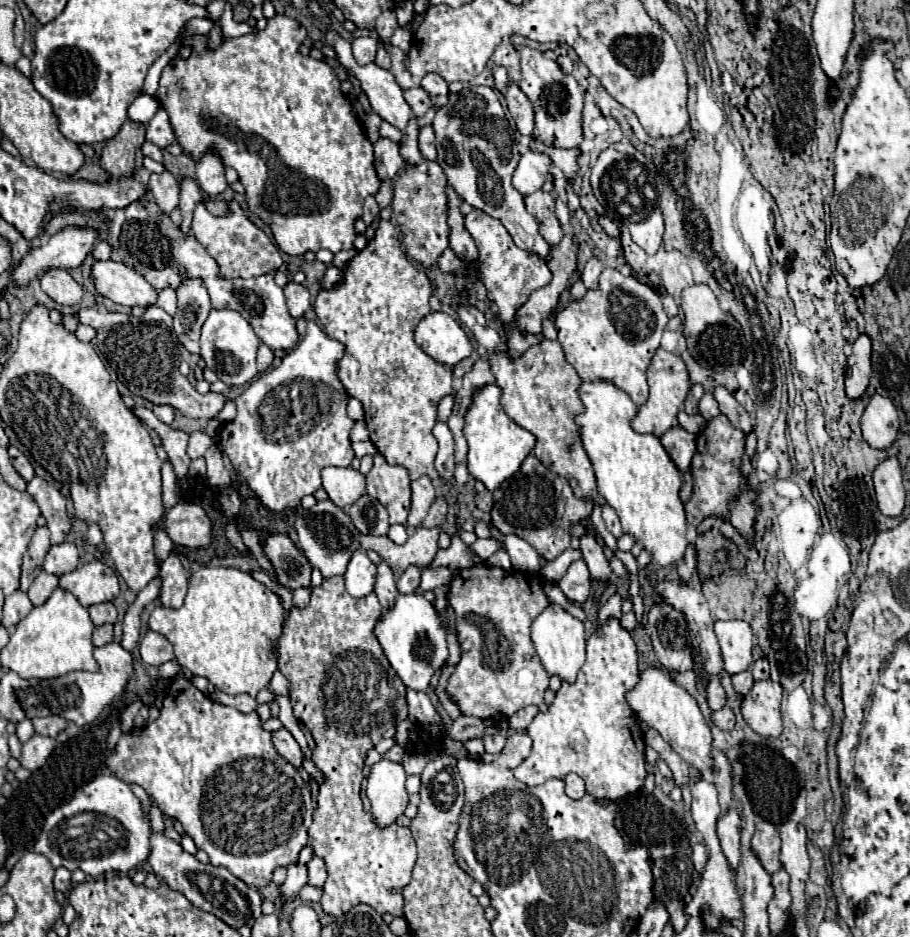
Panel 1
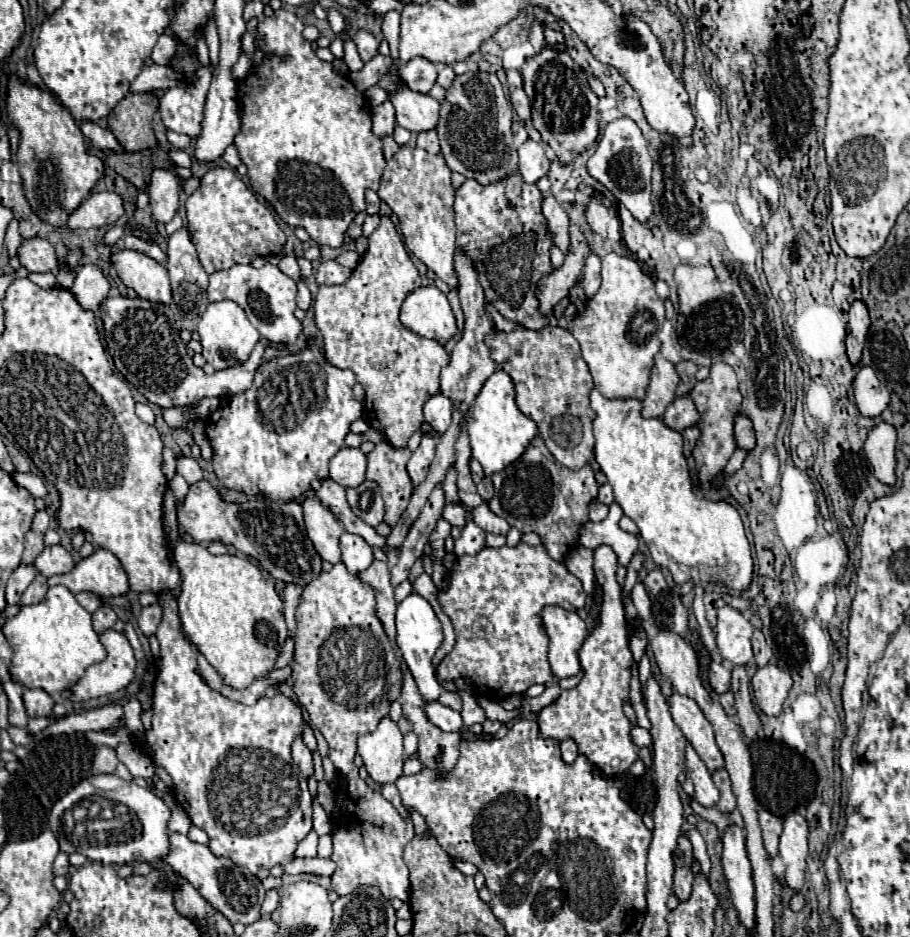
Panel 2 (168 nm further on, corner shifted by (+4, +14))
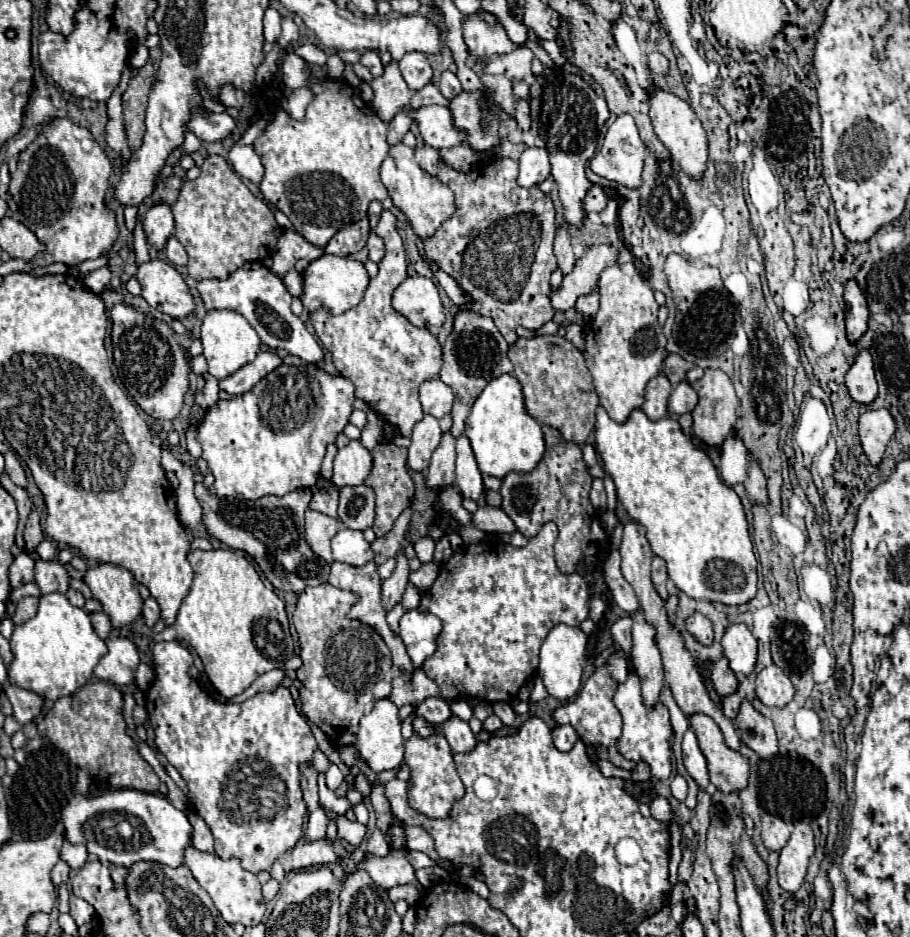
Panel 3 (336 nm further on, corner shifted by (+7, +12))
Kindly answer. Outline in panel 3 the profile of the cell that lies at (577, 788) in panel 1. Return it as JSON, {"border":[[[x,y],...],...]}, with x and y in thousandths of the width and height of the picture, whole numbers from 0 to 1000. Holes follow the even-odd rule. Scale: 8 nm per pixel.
{"border":[[[622,773],[622,775],[611,775],[607,779],[607,788],[609,788],[609,794],[615,803],[624,803],[631,796],[631,792],[635,790],[635,783],[629,775]]]}

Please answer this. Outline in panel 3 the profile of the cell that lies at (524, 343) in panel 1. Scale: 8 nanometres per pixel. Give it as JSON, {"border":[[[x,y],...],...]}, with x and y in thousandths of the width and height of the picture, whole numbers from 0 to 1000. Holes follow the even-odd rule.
{"border":[[[536,169],[525,171],[516,184],[503,184],[488,171],[481,173],[481,192],[499,205],[501,224],[499,228],[481,243],[481,248],[466,256],[466,269],[484,288],[492,290],[505,307],[519,318],[508,331],[519,331],[527,337],[541,339],[549,356],[558,367],[569,363],[567,350],[593,350],[609,337],[604,324],[604,292],[613,286],[609,273],[609,252],[611,252],[611,233],[609,218],[602,207],[591,199],[574,201],[567,194],[569,173],[560,169]]]}

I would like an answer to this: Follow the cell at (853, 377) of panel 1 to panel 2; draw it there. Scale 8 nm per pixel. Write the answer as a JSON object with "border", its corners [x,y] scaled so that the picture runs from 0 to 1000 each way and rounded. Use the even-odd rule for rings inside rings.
{"border":[[[942,320],[933,329],[933,346],[931,346],[931,380],[937,391],[946,386],[946,371],[953,354],[955,354],[953,327]]]}

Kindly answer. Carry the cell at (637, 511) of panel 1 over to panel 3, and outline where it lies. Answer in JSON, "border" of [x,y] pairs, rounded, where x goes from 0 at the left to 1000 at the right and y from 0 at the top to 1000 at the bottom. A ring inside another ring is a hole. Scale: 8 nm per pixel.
{"border":[[[657,435],[655,480],[664,493],[664,502],[675,510],[679,534],[695,555],[710,561],[714,585],[721,593],[732,598],[734,615],[743,628],[763,640],[780,640],[798,647],[813,647],[831,636],[833,600],[824,578],[818,540],[811,527],[791,512],[776,478],[769,478],[758,463],[749,461],[745,448],[727,446],[719,450],[701,435],[686,453],[679,453],[664,435]]]}

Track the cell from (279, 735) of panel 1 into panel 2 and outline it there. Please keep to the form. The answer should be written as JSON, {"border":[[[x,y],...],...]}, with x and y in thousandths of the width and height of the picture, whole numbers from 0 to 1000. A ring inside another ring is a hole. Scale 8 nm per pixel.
{"border":[[[324,788],[324,790],[322,790],[320,805],[322,805],[322,811],[324,811],[324,815],[329,818],[331,826],[333,826],[335,830],[340,830],[340,828],[344,826],[344,811],[342,811],[342,800],[335,796],[333,788]]]}

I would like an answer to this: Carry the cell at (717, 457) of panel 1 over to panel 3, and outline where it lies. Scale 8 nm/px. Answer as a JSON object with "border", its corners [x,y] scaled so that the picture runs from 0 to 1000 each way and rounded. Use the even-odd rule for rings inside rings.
{"border":[[[778,393],[774,397],[774,401],[769,406],[765,406],[760,412],[763,412],[763,416],[767,418],[767,425],[769,425],[767,431],[765,431],[765,435],[760,438],[760,444],[763,444],[760,461],[763,461],[763,465],[767,465],[771,472],[776,472],[780,476],[793,476],[793,472],[807,459],[807,453],[811,448],[813,427],[807,420],[804,406],[793,395],[780,395]]]}

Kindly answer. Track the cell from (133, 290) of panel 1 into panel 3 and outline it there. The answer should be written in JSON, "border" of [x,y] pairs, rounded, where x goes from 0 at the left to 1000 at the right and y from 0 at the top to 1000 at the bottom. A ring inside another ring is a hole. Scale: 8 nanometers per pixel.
{"border":[[[165,277],[152,284],[149,297],[156,303],[156,318],[178,335],[202,342],[207,339],[215,322],[200,297],[200,292],[180,277]]]}

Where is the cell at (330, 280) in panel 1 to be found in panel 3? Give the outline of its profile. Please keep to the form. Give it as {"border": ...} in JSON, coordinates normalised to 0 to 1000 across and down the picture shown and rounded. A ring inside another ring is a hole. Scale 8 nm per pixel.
{"border":[[[356,271],[349,277],[341,280],[334,290],[334,312],[330,316],[334,329],[338,329],[338,333],[347,333],[349,329],[360,329],[365,335],[376,335],[385,329],[389,329],[402,307],[404,307],[404,290],[400,286],[400,280],[393,277],[385,277],[385,275],[374,275],[374,273],[365,273],[365,271]]]}

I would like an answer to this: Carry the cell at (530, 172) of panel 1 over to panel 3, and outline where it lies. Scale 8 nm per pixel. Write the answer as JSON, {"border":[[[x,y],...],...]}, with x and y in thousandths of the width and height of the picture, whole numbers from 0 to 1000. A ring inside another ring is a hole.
{"border":[[[578,158],[571,166],[571,186],[569,196],[576,201],[591,199],[604,188],[602,162],[596,158]]]}

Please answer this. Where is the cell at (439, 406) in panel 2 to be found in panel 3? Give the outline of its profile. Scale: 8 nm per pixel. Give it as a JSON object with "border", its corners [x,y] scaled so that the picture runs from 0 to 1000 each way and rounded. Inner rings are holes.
{"border":[[[484,403],[468,406],[462,414],[462,429],[466,435],[466,442],[486,446],[497,438],[499,431],[499,420],[492,410],[488,410]]]}

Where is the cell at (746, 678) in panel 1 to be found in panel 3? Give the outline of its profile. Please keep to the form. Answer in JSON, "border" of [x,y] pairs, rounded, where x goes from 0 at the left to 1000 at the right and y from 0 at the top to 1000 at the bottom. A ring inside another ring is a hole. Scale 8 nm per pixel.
{"border":[[[822,747],[815,749],[809,773],[815,779],[815,792],[820,792],[837,811],[848,811],[855,805],[855,788],[848,768],[831,760]]]}

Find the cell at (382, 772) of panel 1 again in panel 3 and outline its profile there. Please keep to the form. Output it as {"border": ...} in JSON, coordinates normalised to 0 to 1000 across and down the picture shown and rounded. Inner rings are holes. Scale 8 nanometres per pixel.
{"border":[[[426,745],[413,747],[411,756],[398,764],[391,798],[411,824],[431,822],[442,815],[444,788],[440,781],[437,753],[433,749]]]}

